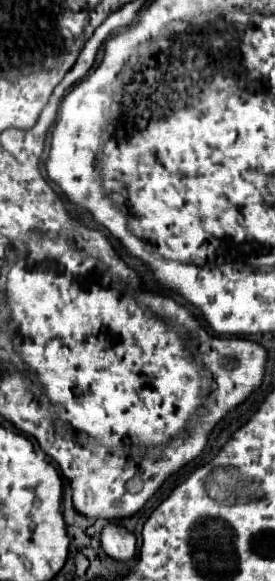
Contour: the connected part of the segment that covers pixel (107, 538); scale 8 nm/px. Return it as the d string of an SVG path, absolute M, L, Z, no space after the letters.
M106 524L102 530L102 548L114 560L132 560L136 552L136 538L120 524Z

